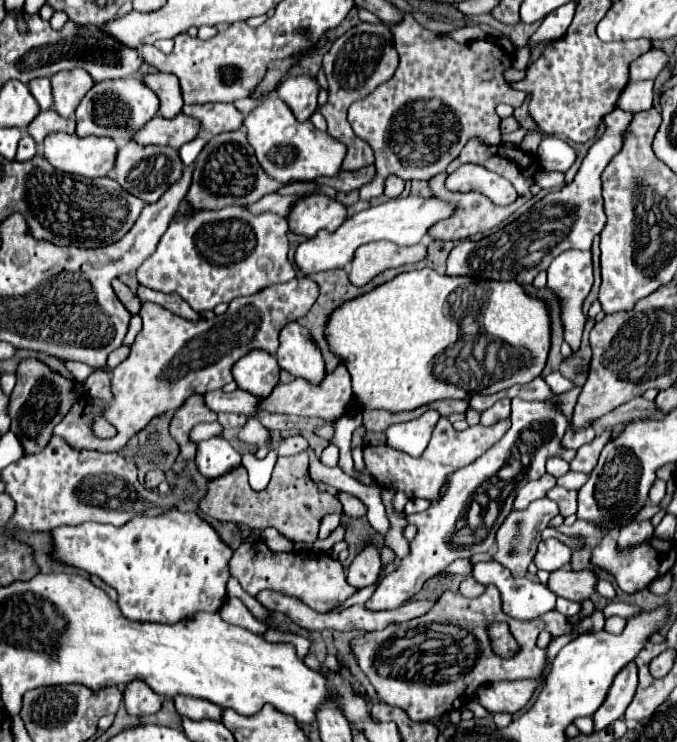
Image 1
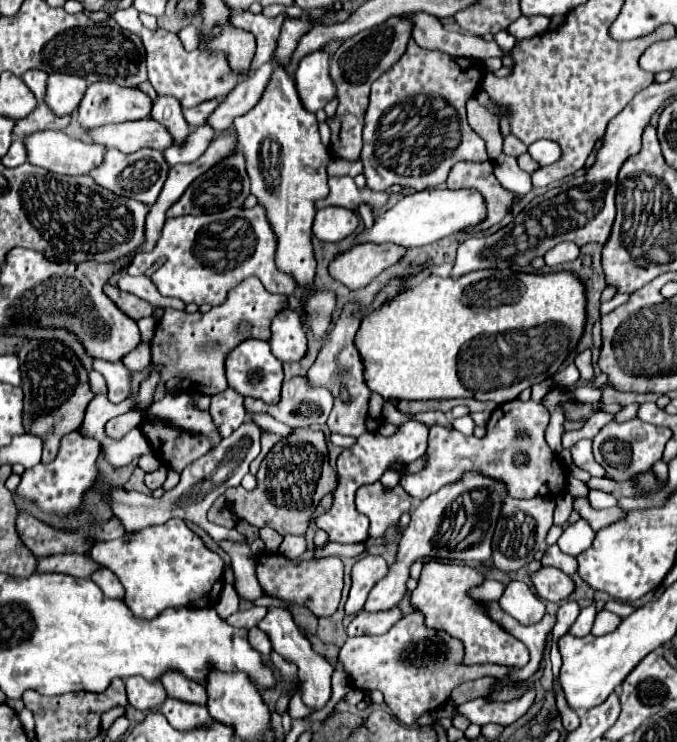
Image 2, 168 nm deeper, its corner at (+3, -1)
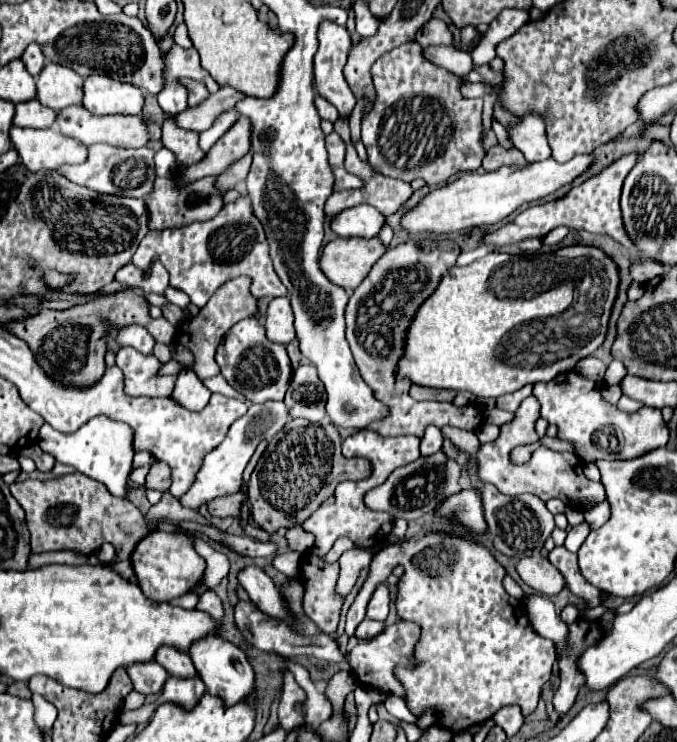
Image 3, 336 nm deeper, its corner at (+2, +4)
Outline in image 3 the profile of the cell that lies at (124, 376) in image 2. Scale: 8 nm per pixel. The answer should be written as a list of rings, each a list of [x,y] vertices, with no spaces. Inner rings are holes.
[[[120,348],[116,352],[116,366],[122,370],[124,374],[124,392],[128,396],[170,396],[170,390],[174,388],[174,378],[176,376],[164,376],[164,378],[158,378],[156,376],[156,370],[160,366],[160,362],[154,358],[154,356],[144,356],[144,354],[138,354],[134,348]]]

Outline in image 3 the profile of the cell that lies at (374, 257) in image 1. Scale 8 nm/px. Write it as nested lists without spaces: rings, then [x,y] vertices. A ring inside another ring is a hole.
[[[376,236],[336,238],[324,246],[320,268],[336,286],[354,290],[386,250],[388,248]]]

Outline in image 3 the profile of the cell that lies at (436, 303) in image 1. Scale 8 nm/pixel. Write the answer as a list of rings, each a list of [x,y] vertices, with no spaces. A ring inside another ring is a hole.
[[[566,246],[560,248],[556,252],[548,252],[548,254],[522,254],[522,256],[510,256],[504,252],[490,252],[484,258],[472,262],[470,266],[464,268],[450,268],[448,274],[440,280],[438,288],[422,302],[422,306],[416,310],[408,330],[406,330],[406,338],[404,338],[404,354],[398,360],[396,366],[396,376],[398,378],[408,378],[412,384],[418,386],[428,386],[428,388],[446,388],[446,390],[468,390],[474,396],[482,396],[482,398],[498,398],[504,394],[512,394],[516,390],[520,390],[526,384],[536,384],[536,382],[548,382],[552,378],[556,378],[558,374],[570,372],[578,360],[590,356],[602,342],[606,336],[606,328],[608,328],[608,318],[612,312],[612,302],[616,298],[616,290],[618,290],[618,270],[616,264],[598,248],[592,246]]]

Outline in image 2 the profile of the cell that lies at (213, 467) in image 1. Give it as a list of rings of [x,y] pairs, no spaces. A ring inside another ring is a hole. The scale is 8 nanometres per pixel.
[[[169,391],[169,395],[165,395],[165,399],[155,401],[147,409],[147,415],[169,421],[169,425],[179,427],[179,429],[209,435],[213,439],[213,447],[221,441],[221,437],[219,437],[219,433],[211,421],[211,415],[195,405],[193,393]]]

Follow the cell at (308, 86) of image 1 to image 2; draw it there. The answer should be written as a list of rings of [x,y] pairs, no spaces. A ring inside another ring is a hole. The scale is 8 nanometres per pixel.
[[[325,49],[309,53],[305,59],[301,59],[295,71],[299,97],[305,103],[305,109],[311,113],[323,109],[331,99],[337,97],[335,83],[329,75],[329,59],[331,57]]]

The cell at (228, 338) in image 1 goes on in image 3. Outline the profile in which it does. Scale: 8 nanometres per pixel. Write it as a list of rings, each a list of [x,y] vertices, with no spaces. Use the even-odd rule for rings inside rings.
[[[238,276],[238,278],[222,284],[220,290],[208,300],[208,304],[204,308],[200,308],[200,312],[194,318],[188,318],[180,324],[180,328],[176,332],[176,340],[178,340],[178,344],[184,344],[184,348],[188,348],[194,354],[194,364],[190,370],[200,380],[206,380],[206,378],[220,374],[220,368],[214,360],[214,352],[216,352],[220,340],[224,338],[224,334],[236,322],[258,314],[258,298],[250,292],[250,284],[252,284],[252,278],[248,278],[248,276]],[[184,336],[186,336],[186,342],[182,342]]]

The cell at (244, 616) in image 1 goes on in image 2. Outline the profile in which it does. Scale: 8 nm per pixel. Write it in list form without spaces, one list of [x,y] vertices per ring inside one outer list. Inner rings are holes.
[[[269,607],[267,615],[259,623],[259,629],[267,633],[267,637],[273,643],[273,649],[279,655],[285,655],[285,659],[289,659],[291,663],[297,665],[297,669],[299,669],[299,673],[297,673],[297,677],[299,677],[299,695],[301,695],[303,703],[313,707],[313,709],[323,709],[325,703],[331,697],[331,673],[333,673],[333,667],[331,667],[329,661],[325,661],[321,655],[317,655],[311,649],[311,643],[307,641],[307,637],[299,629],[299,625],[293,621],[293,615],[283,607]]]

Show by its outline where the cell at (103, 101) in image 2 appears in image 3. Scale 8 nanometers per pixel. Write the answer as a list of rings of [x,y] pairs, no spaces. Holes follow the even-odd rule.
[[[90,76],[84,80],[84,108],[92,114],[140,114],[144,108],[144,92],[138,86],[122,84],[106,76]]]

